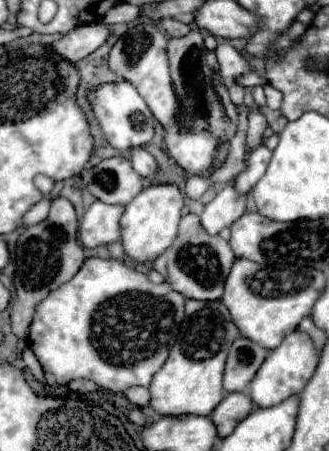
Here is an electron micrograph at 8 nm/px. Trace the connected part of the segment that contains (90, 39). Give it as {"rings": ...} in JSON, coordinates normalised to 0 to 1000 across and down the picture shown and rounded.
{"rings":[[[295,49],[289,58],[228,58],[216,71],[204,71],[185,89],[161,93],[149,106],[185,133],[204,133],[234,146],[258,124],[289,115],[325,89],[325,80],[331,67],[307,49]]]}

